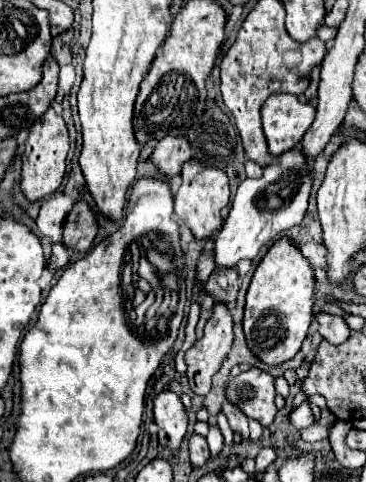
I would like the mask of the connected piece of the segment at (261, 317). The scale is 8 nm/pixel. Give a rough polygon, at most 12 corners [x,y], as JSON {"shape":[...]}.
{"shape":[[281,237],[247,289],[255,357],[299,353],[313,321],[311,263]]}

